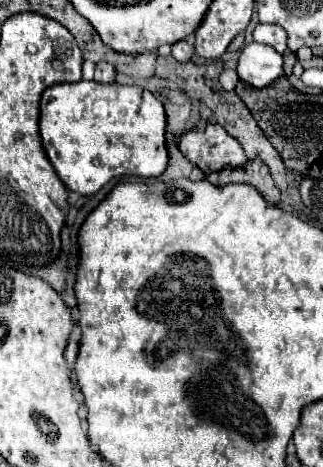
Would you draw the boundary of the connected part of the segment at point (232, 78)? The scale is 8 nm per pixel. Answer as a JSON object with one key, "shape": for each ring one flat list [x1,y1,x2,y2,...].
{"shape":[[223,69,221,75,219,75,219,83,221,83,227,91,233,91,235,85,239,83,239,75,235,73,235,69]]}

